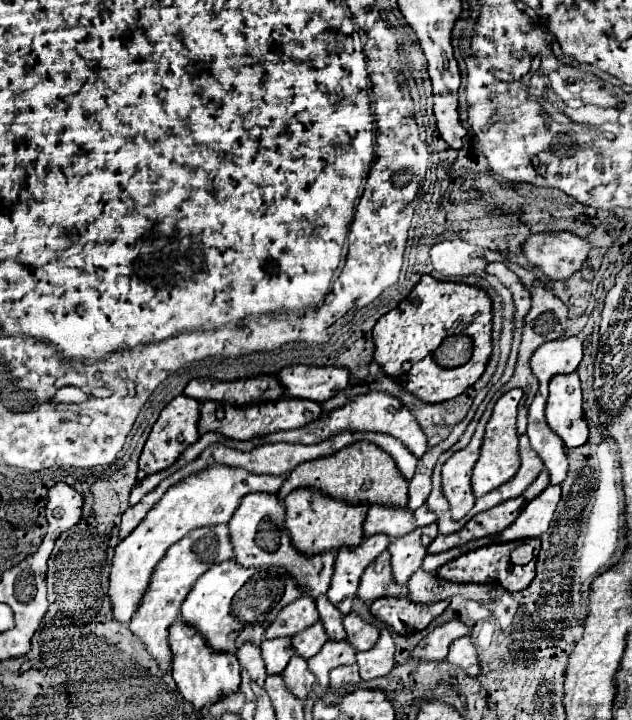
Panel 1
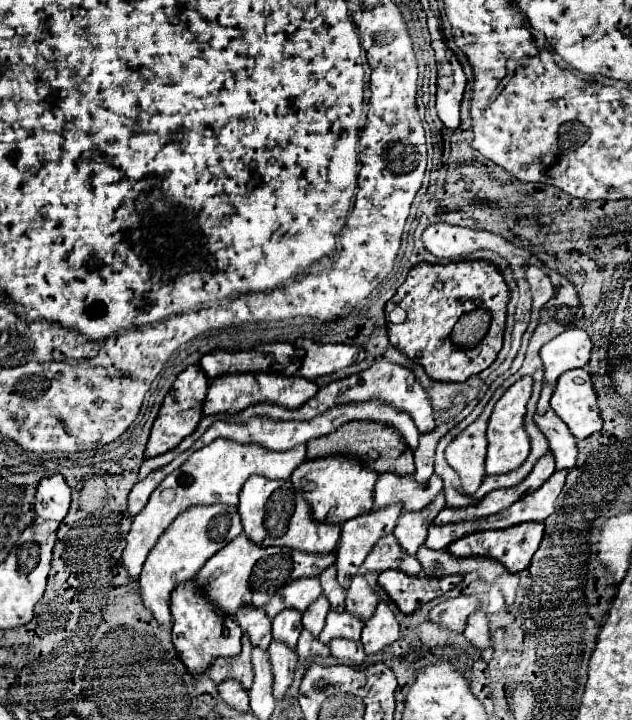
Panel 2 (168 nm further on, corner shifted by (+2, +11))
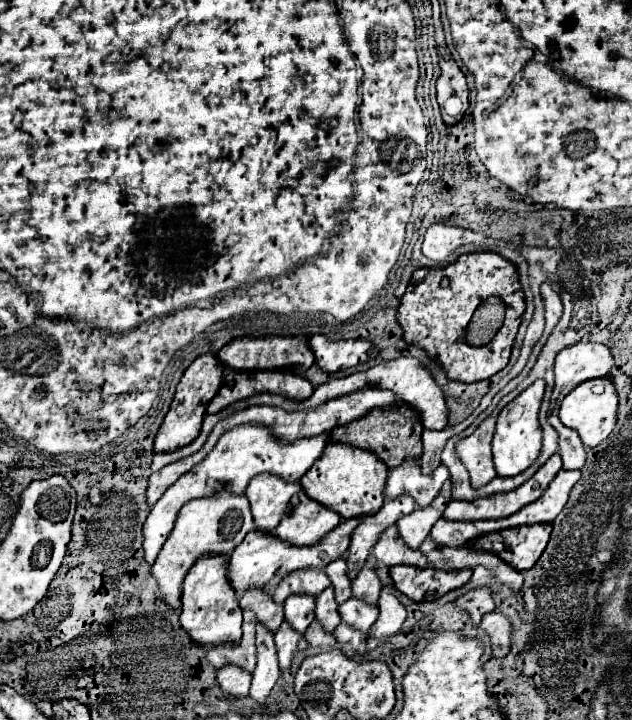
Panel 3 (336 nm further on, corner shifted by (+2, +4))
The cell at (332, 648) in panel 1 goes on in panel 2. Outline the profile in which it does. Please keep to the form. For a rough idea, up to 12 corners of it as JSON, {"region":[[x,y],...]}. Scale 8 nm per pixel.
{"region":[[328,613],[318,641],[360,641],[364,623],[350,613]]}

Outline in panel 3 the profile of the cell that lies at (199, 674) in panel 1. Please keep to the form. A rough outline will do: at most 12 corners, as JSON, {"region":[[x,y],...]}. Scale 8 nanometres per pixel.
{"region":[[222,554],[186,574],[180,622],[198,644],[242,638]]}

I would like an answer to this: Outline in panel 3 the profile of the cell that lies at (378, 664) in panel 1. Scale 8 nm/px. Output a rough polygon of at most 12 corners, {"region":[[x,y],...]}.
{"region":[[382,590],[380,616],[368,630],[370,650],[398,634],[406,608]]}

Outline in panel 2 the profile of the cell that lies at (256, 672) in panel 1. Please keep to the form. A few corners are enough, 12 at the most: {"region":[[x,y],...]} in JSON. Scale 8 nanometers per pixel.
{"region":[[244,607],[236,621],[250,643],[268,649],[270,619],[264,609]]}

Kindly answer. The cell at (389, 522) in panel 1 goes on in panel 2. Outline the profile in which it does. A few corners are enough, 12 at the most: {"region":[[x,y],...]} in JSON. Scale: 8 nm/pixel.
{"region":[[432,475],[426,487],[414,477],[378,477],[374,507],[402,503],[404,511],[424,509],[442,491]]}

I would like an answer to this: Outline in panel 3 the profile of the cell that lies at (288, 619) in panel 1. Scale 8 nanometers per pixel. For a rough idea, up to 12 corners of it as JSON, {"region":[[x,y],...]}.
{"region":[[324,570],[284,576],[274,600],[292,594],[318,596],[330,586]]}

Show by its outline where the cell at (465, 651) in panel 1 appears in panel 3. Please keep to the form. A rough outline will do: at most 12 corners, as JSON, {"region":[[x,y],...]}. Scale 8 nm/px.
{"region":[[490,612],[480,628],[490,636],[494,656],[510,652],[512,622]]}

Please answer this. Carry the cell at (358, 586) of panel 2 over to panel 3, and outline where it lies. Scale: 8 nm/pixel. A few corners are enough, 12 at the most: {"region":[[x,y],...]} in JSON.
{"region":[[366,562],[352,580],[352,594],[376,604],[382,582]]}

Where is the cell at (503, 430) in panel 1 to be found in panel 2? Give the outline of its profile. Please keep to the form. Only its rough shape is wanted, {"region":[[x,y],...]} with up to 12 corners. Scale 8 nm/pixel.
{"region":[[522,377],[494,405],[488,421],[486,475],[518,469],[532,377]]}

